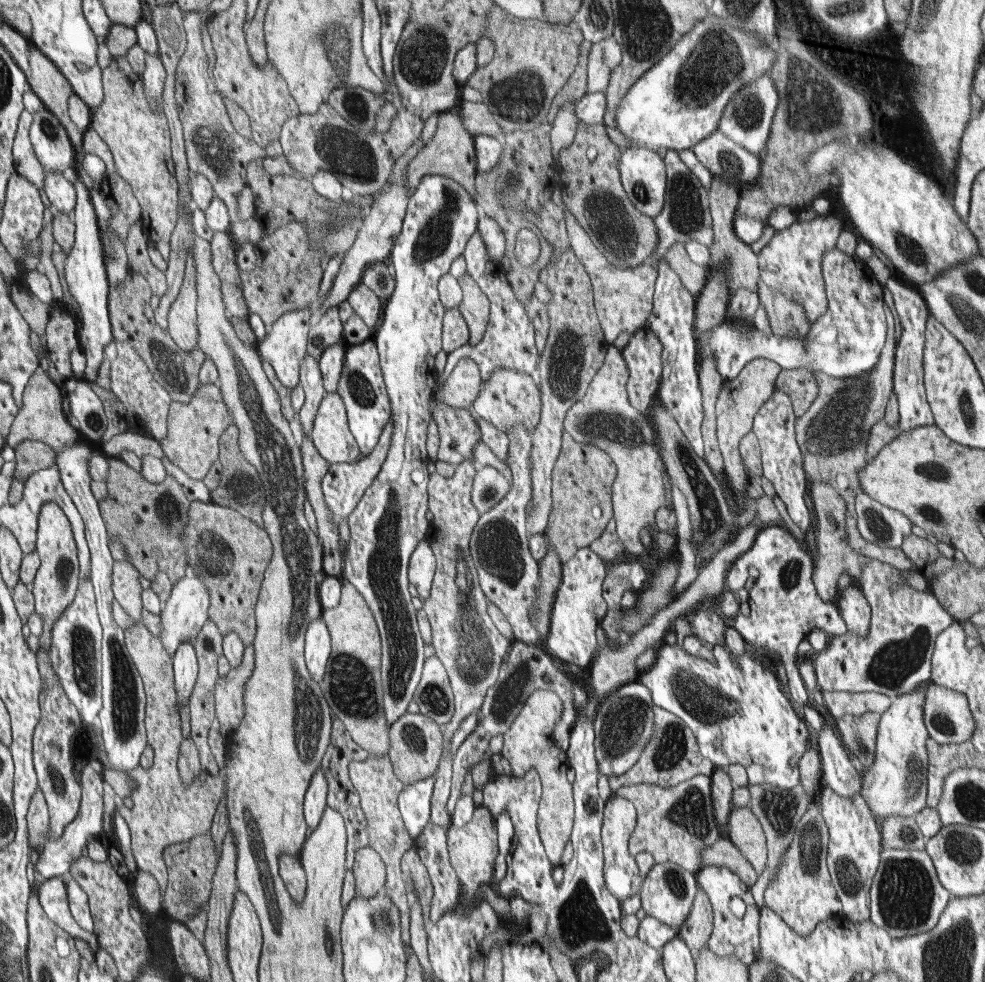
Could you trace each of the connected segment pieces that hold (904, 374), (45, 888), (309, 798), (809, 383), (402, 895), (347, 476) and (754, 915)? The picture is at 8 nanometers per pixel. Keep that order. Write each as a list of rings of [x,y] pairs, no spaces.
[[[888,279],[881,287],[888,289],[894,300],[894,307],[898,313],[898,320],[902,328],[900,340],[895,348],[895,365],[893,370],[893,393],[898,399],[898,418],[901,430],[912,430],[924,425],[932,425],[935,420],[926,398],[926,387],[924,384],[924,342],[926,333],[926,322],[929,318],[928,308],[924,298],[916,292],[912,286],[902,284],[902,280]]]
[[[65,876],[55,877],[37,884],[35,900],[42,905],[48,918],[71,933],[74,938],[82,938],[88,942],[92,950],[99,949],[97,936],[92,932],[84,930],[71,915],[69,909],[68,890],[66,889]]]
[[[319,767],[316,770],[316,774],[312,776],[312,782],[310,782],[304,797],[304,822],[306,822],[308,827],[315,829],[320,823],[322,814],[324,814],[327,806],[327,792],[328,782],[326,782],[324,770],[322,770],[322,767]]]
[[[805,368],[783,369],[775,383],[790,398],[796,417],[806,413],[818,397],[818,383],[813,371]]]
[[[369,755],[364,760],[350,762],[349,778],[358,791],[360,806],[364,812],[364,818],[368,822],[367,833],[370,845],[382,857],[386,867],[386,881],[383,891],[392,899],[393,905],[399,908],[402,925],[402,940],[410,945],[410,910],[408,893],[401,874],[401,858],[405,852],[413,847],[414,841],[409,835],[398,809],[398,795],[404,789],[404,784],[396,778],[389,755]]]
[[[392,420],[384,427],[380,440],[376,448],[366,456],[361,456],[356,462],[352,463],[329,463],[327,473],[321,480],[321,489],[328,507],[331,512],[333,521],[340,524],[343,518],[349,518],[356,505],[360,502],[362,495],[376,475],[380,472],[382,464],[386,460],[388,449],[390,448],[391,438],[393,435],[393,422]]]
[[[708,865],[702,867],[695,874],[697,885],[704,891],[711,902],[713,929],[707,946],[718,956],[736,956],[740,962],[746,966],[752,964],[758,958],[759,952],[759,918],[761,915],[760,907],[755,903],[755,898],[750,888],[734,873],[730,868],[719,865]]]

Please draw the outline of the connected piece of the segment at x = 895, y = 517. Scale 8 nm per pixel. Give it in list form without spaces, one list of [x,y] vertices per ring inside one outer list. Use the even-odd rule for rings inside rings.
[[[864,491],[856,495],[855,511],[860,536],[882,548],[901,548],[913,522],[899,510],[888,508]]]

